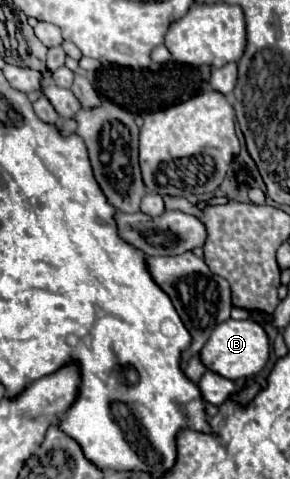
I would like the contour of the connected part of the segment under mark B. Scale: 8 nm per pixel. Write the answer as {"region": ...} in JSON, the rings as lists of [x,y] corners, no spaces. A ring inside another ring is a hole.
{"region":[[[253,319],[223,321],[221,325],[217,325],[213,329],[209,341],[201,349],[203,365],[207,365],[207,369],[211,369],[231,381],[237,381],[243,377],[253,377],[255,373],[259,373],[265,367],[267,359],[269,359],[269,337],[267,337],[263,325]]]}

